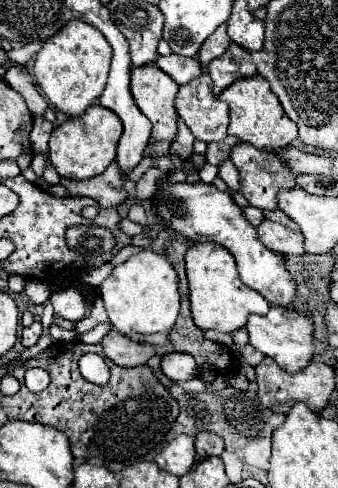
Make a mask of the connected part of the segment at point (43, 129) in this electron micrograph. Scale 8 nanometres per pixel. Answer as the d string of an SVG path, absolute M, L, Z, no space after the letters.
M34 116L32 120L34 120L32 132L30 132L32 148L48 158L48 138L50 138L50 132L54 130L54 124L48 122L44 116Z

